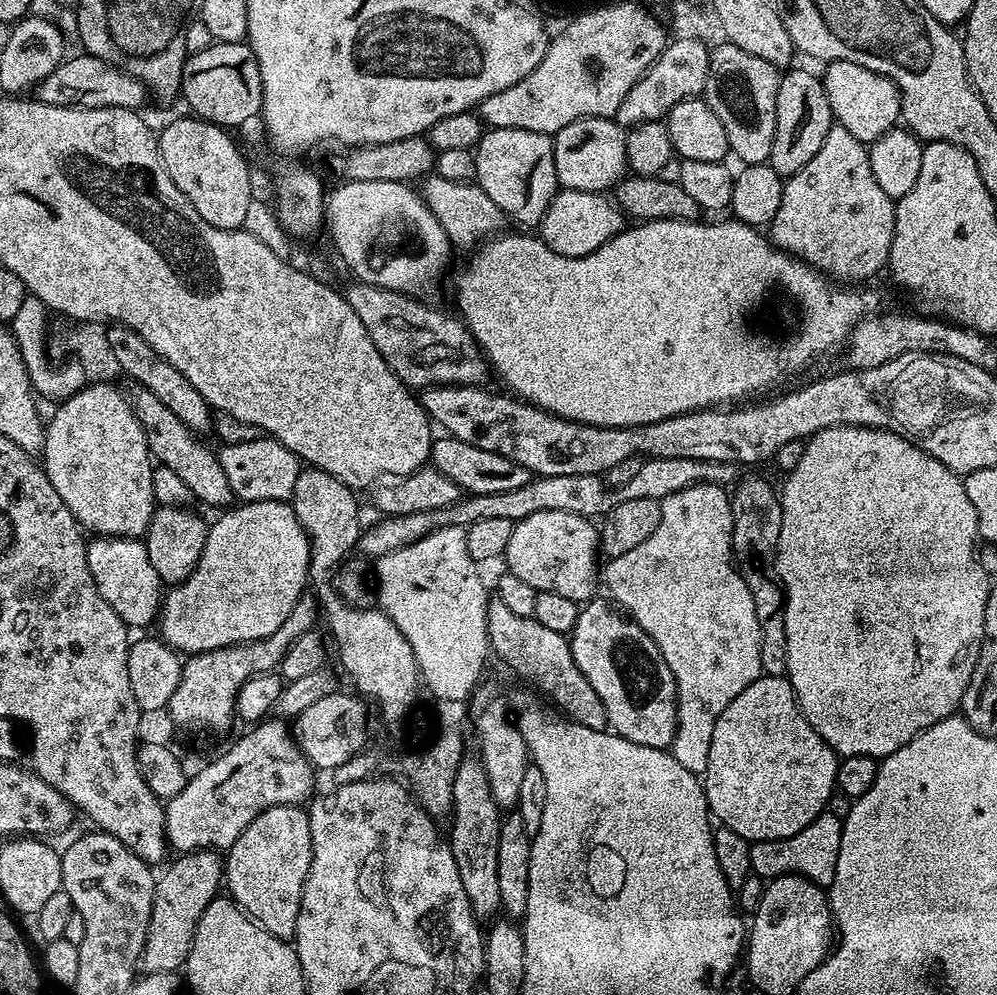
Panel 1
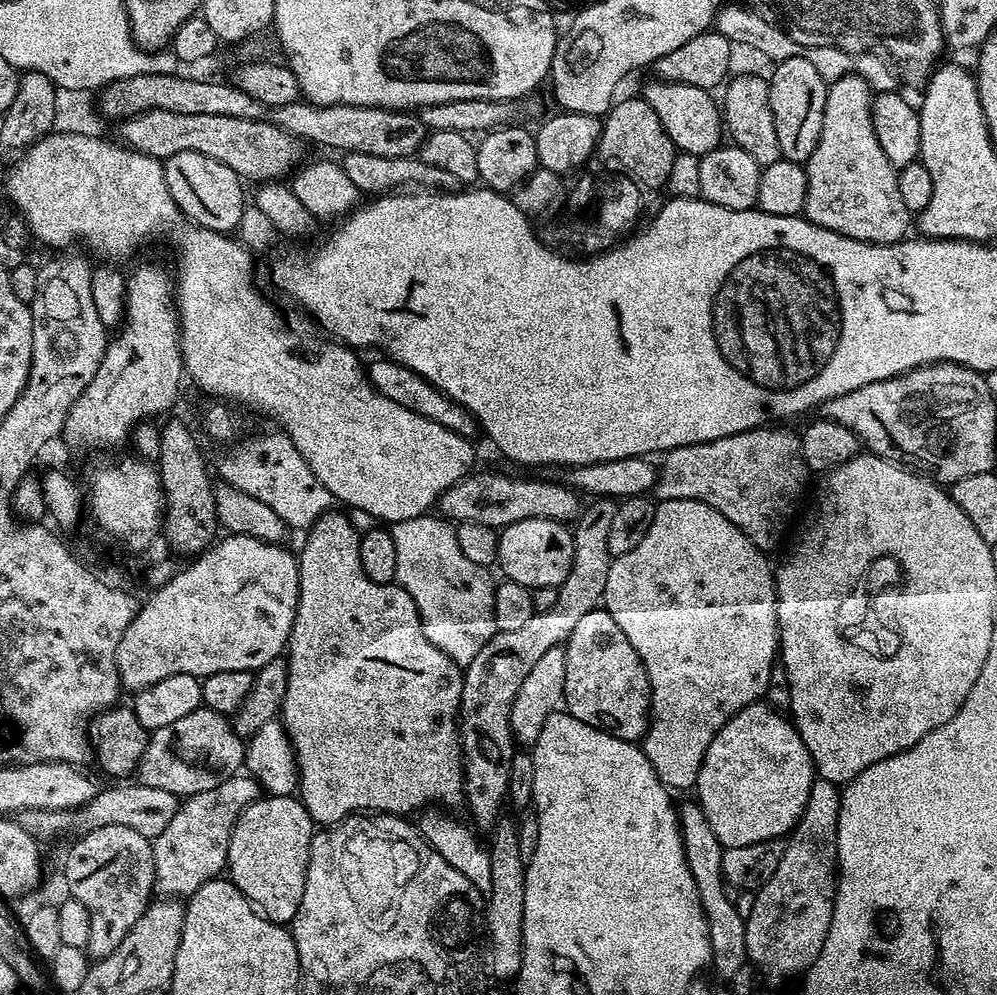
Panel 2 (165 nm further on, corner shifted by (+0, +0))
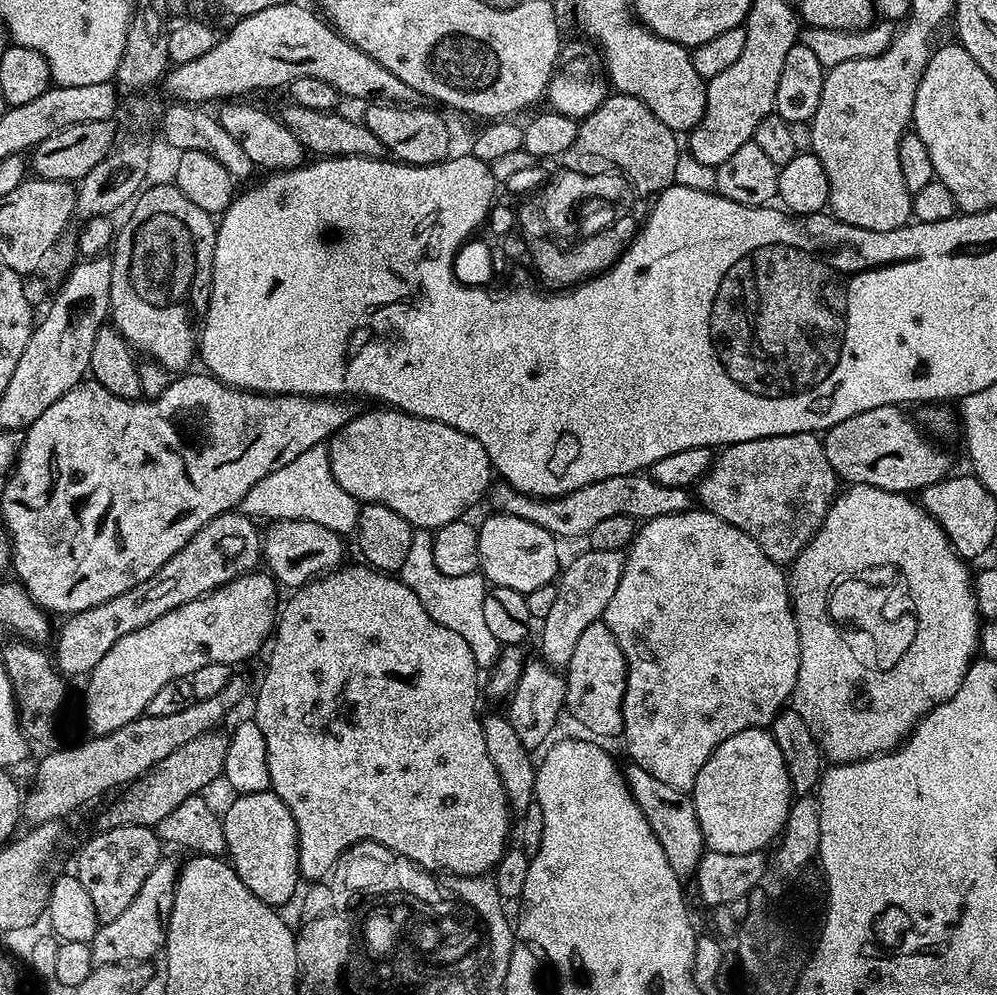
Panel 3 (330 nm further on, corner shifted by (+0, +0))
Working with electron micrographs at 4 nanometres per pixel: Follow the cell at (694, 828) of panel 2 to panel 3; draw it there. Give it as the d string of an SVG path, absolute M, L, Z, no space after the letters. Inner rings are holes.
M629 763L627 767L623 769L624 779L628 782L634 802L638 802L638 810L646 814L646 822L650 822L654 838L658 838L662 851L666 854L666 862L670 862L674 874L681 878L695 877L706 845L702 826L698 826L698 810L694 810L691 795L682 790L674 790L674 786L666 786L666 782L658 782L658 778L654 778L654 774L646 774L642 766Z

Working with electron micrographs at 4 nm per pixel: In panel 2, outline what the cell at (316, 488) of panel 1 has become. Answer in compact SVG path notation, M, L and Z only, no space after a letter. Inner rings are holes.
M329 510L318 518L312 527L307 529L304 549L299 549L298 563L300 565L300 593L294 626L288 635L286 663L288 666L288 681L286 682L286 698L282 709L282 723L292 739L292 749L296 751L296 771L298 773L298 799L304 809L310 814L313 825L335 826L346 817L360 814L367 810L372 814L391 814L401 818L407 817L407 812L427 809L435 805L436 800L445 800L448 804L456 804L464 797L464 760L460 744L460 699L462 698L463 678L462 668L452 661L438 646L434 646L426 634L419 618L418 606L415 600L396 582L376 584L366 578L366 570L362 570L360 557L361 533L352 524L351 515L344 516L337 510Z

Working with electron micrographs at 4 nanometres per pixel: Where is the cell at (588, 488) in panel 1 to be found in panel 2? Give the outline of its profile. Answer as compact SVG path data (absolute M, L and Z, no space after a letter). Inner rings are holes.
M776 426L754 428L710 443L694 443L676 447L665 453L664 466L656 475L652 494L657 501L700 501L713 506L724 518L729 518L745 533L760 551L770 552L785 532L804 492L810 469L802 458L799 437Z

